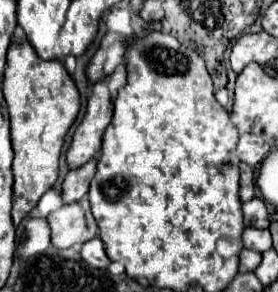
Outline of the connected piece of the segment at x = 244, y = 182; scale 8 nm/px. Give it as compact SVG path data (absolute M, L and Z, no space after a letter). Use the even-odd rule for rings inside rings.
M239 164L241 170L241 184L239 184L239 196L241 202L249 202L255 196L255 174L253 168L249 168L247 164Z

